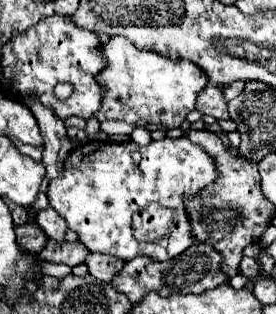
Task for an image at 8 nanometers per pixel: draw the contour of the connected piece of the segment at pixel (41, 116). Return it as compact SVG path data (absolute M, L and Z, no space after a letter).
M28 93L20 101L26 103L26 107L30 107L32 115L36 117L36 121L40 125L40 131L44 137L42 165L46 167L48 179L54 179L56 175L60 175L60 167L62 167L64 159L68 157L68 151L72 151L74 145L66 137L66 127L64 127L62 119L58 119L50 107L42 105L38 101L36 93Z

